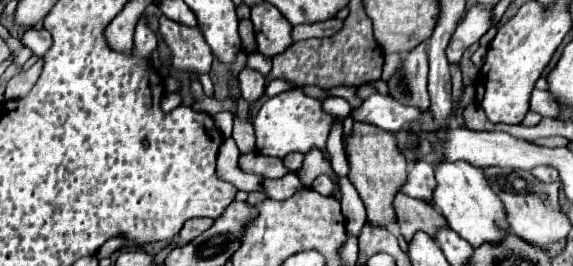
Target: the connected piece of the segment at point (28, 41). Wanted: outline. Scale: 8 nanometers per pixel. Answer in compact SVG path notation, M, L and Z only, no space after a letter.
M27 28L21 38L21 44L27 46L33 54L43 56L51 48L51 34L46 29L37 31L35 28Z

